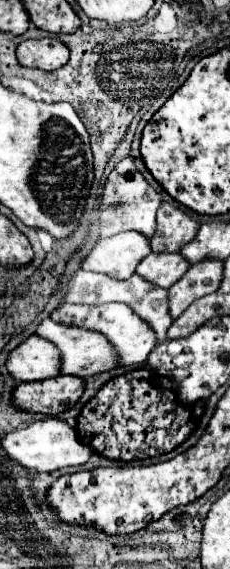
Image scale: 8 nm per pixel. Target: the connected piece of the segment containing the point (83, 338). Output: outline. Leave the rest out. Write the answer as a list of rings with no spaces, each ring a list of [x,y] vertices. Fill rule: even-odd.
[[[47,317],[37,327],[35,333],[53,341],[59,347],[59,351],[61,351],[61,373],[65,373],[65,375],[77,375],[77,377],[87,379],[87,377],[99,375],[103,371],[111,371],[119,365],[117,351],[113,349],[113,345],[109,345],[109,339],[105,339],[105,335],[101,335],[97,331],[89,331],[89,329],[81,329],[81,327],[73,327],[73,325],[61,325],[61,323],[55,323],[53,319]]]

